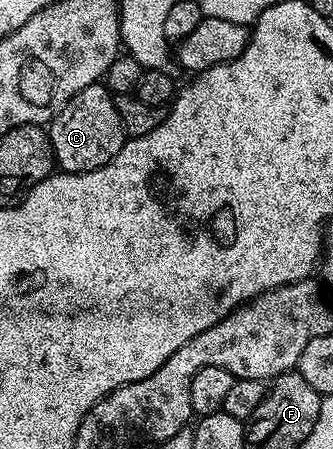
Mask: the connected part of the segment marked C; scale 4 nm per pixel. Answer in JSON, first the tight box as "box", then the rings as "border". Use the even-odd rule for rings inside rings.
{"box":[47,83,126,173],"border":[[[104,83],[82,87],[82,91],[74,95],[74,99],[61,107],[60,112],[47,126],[47,131],[55,164],[65,173],[94,171],[110,163],[110,159],[114,159],[114,155],[118,155],[118,151],[126,143],[116,97]]]}

